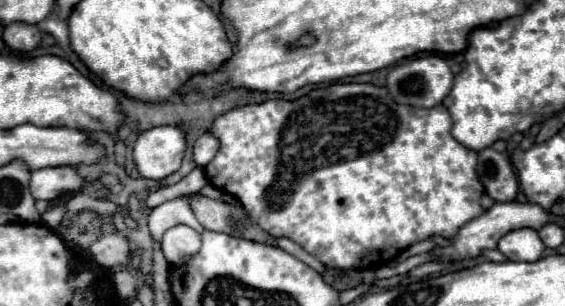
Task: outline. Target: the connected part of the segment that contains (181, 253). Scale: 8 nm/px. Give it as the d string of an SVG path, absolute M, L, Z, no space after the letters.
M185 225L171 227L163 235L161 249L163 249L163 255L165 255L167 263L177 265L177 267L185 265L193 255L199 253L201 235L197 231L193 231L191 227L185 227Z

